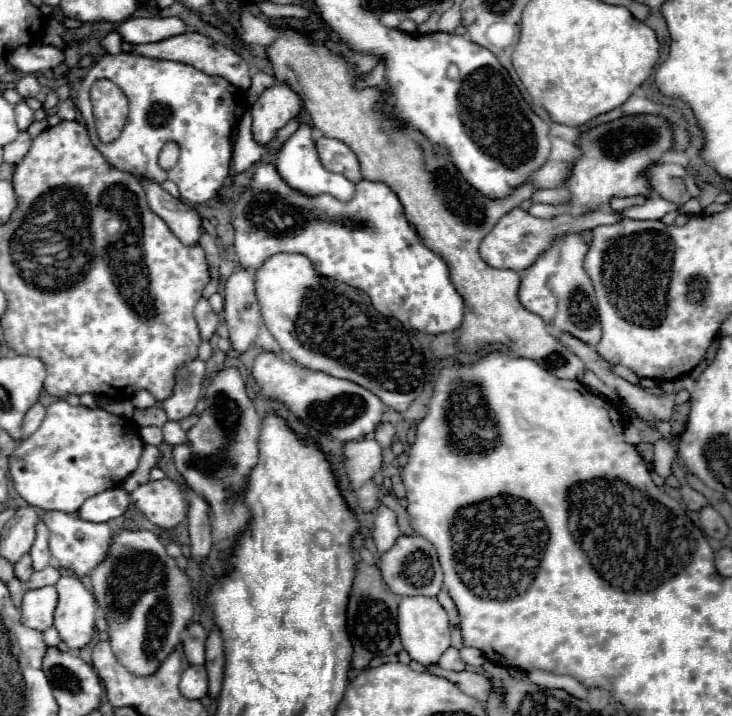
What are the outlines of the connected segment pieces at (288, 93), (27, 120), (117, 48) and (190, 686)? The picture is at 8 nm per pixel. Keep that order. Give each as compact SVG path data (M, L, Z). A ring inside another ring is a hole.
M281 84L267 88L249 110L253 116L253 140L267 146L277 130L281 130L291 118L299 116L301 98L287 84Z
M19 102L15 106L15 114L17 114L17 126L21 130L27 130L31 126L31 122L33 122L33 110L25 102Z
M109 32L109 34L101 40L101 46L103 46L109 54L119 54L119 52L121 52L121 38L119 38L119 34Z
M189 666L179 682L179 690L189 700L199 700L207 694L207 670L205 666Z

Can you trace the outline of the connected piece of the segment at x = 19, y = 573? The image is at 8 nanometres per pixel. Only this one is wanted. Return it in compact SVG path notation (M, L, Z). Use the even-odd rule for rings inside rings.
M25 554L25 556L15 564L15 576L17 576L21 582L27 582L27 578L31 578L31 574L33 574L31 556Z

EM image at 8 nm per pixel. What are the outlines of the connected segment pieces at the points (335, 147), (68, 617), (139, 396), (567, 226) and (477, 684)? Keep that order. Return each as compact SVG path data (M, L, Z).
M321 136L321 138L315 140L315 148L317 148L317 154L319 154L321 164L325 166L325 170L343 174L353 184L363 180L355 154L343 142Z
M61 576L55 588L59 594L55 628L71 650L81 650L91 642L95 632L95 598L77 576Z
M141 390L141 392L137 392L137 394L131 398L131 404L133 404L135 408L151 408L151 406L155 404L155 398L151 396L151 392Z
M515 208L509 214L505 214L495 224L495 228L483 238L479 252L481 252L481 258L493 268L511 268L511 270L521 272L521 270L529 268L541 254L551 250L551 246L557 240L561 240L563 236L575 234L581 230L593 230L595 226L611 224L611 222L619 222L619 220L621 220L621 216L617 216L613 212L605 212L605 210L589 210L589 212L575 216L575 218L571 214L563 214L563 216L557 216L551 220L541 220L521 208Z
M437 664L429 666L429 674L435 676L443 676L447 680L451 680L459 690L463 690L469 696L477 696L479 700L487 700L487 690L491 690L491 682L487 682L487 676L483 674L475 674L475 672L453 672L453 670L443 670Z

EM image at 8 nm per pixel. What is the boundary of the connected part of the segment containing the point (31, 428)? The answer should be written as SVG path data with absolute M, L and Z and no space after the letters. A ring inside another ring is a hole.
M35 402L29 412L25 414L25 420L23 420L23 438L27 438L27 434L33 434L41 422L45 418L45 406L41 402Z

